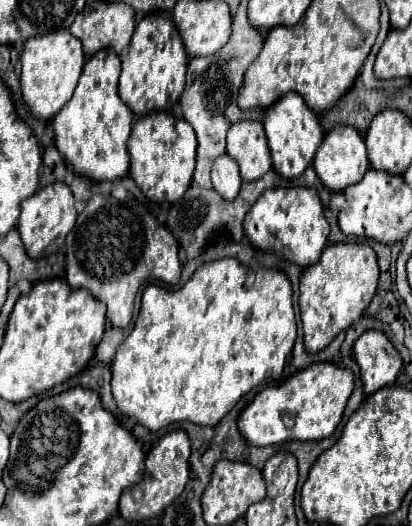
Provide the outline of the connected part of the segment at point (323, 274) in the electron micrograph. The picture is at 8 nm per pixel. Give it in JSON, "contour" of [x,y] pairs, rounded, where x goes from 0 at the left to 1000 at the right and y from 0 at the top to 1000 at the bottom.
{"contour":[[[801,464],[777,494],[738,510],[728,529],[728,601],[738,620],[738,662],[772,669],[791,662],[830,627],[850,624],[893,586],[917,540],[913,483],[893,464]]]}

